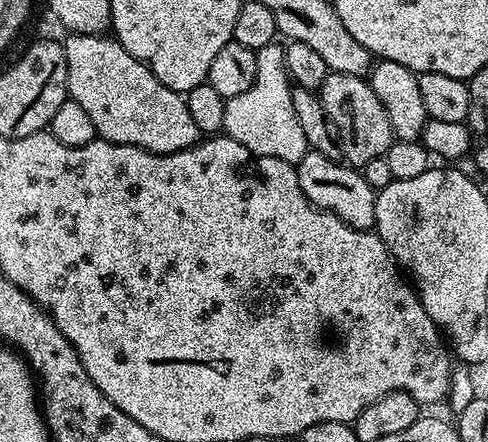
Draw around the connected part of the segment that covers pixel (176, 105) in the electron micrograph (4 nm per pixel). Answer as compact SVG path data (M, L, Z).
M69 33L66 38L63 44L67 55L69 97L79 103L87 115L91 115L91 123L95 123L95 131L100 140L114 141L120 145L137 145L152 153L174 153L197 144L199 134L195 122L191 120L191 111L187 111L184 96L159 83L153 72L139 63L139 59L135 59L135 55L127 52L117 40L109 35L95 33Z

